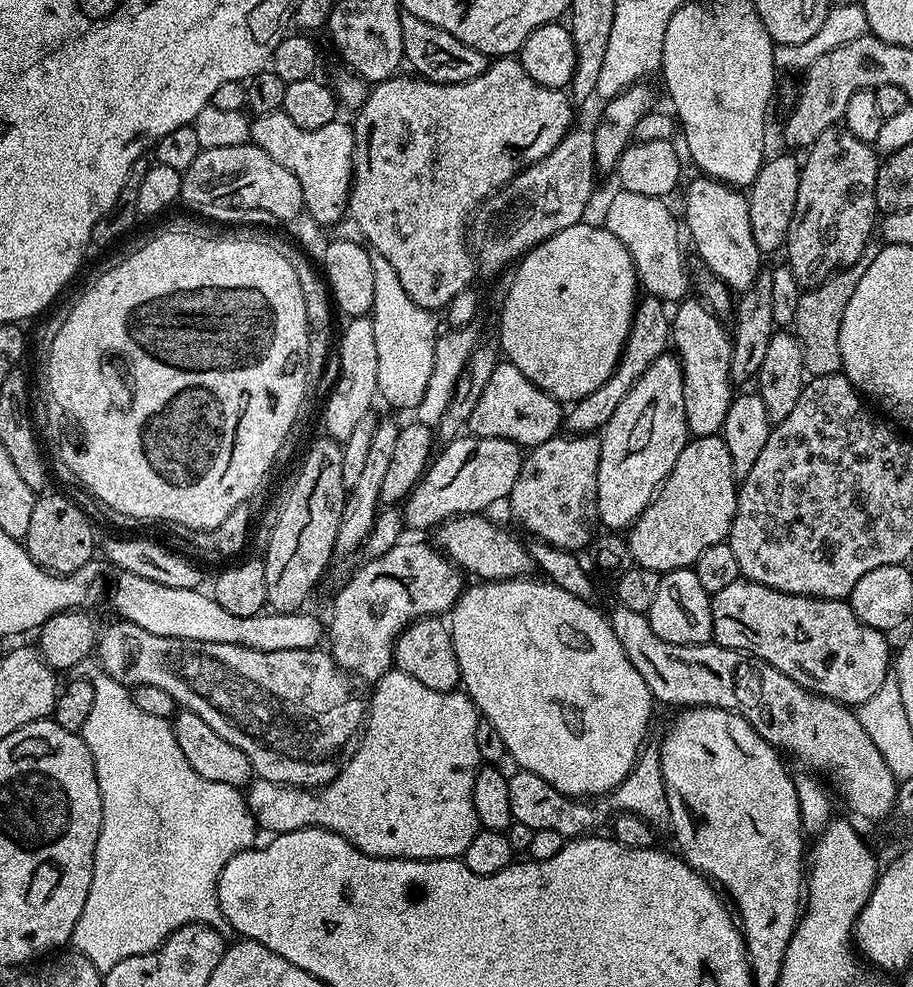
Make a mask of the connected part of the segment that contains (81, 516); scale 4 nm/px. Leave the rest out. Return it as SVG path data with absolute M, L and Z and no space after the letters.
M51 492L37 495L36 505L30 513L30 530L26 530L22 543L30 558L34 558L34 562L38 562L46 571L68 576L93 560L95 552L92 551L95 548L97 551L98 540L96 544L87 514L70 497Z

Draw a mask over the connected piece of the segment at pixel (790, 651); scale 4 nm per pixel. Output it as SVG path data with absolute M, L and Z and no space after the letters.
M743 578L730 582L730 586L712 596L712 640L715 643L765 660L804 688L837 700L839 704L859 706L880 689L882 682L886 682L894 660L893 649L888 649L888 639L874 626L866 626L866 622L854 614L847 599L823 600L813 596L782 594L778 590L770 590L770 586Z

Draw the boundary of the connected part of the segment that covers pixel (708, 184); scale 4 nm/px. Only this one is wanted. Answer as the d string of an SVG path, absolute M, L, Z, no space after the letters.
M703 174L697 177L684 196L682 220L686 225L687 235L688 232L692 235L692 244L696 247L701 262L704 263L703 267L723 280L733 293L743 294L752 287L762 271L762 254L750 230L748 197L741 189L734 188L731 184L711 180Z

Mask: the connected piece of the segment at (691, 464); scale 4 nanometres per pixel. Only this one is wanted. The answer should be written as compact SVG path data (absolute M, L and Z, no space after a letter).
M723 435L698 436L689 439L688 444L678 454L678 462L674 470L664 479L664 483L656 490L656 495L642 510L642 514L627 529L626 539L630 546L633 565L649 568L661 574L673 572L679 568L690 568L695 565L698 554L706 550L706 546L725 543L728 531L734 522L736 513L736 493L738 477L734 474L734 466L730 462L730 450L726 450Z

